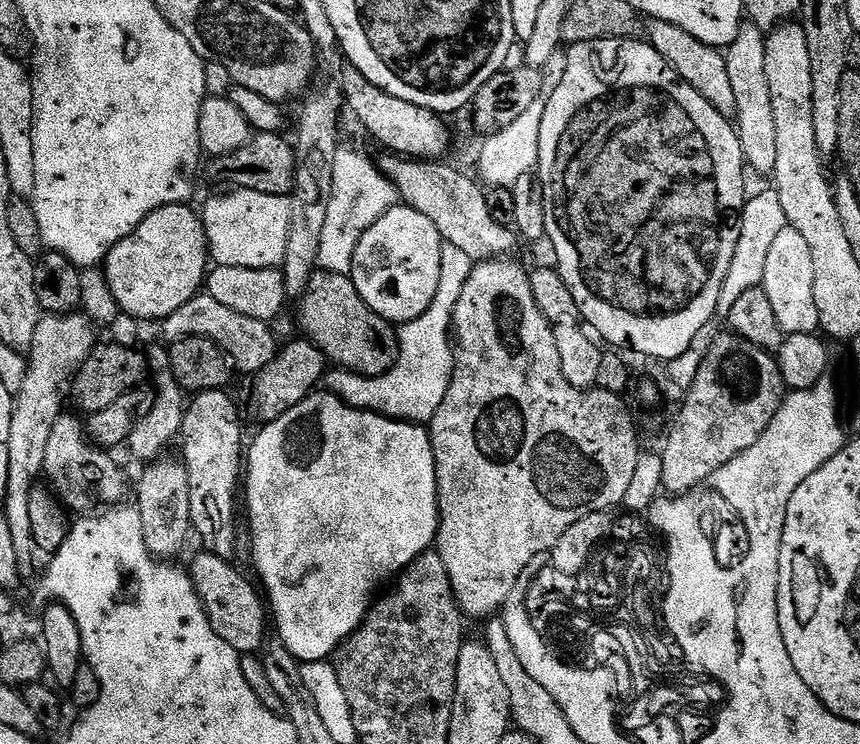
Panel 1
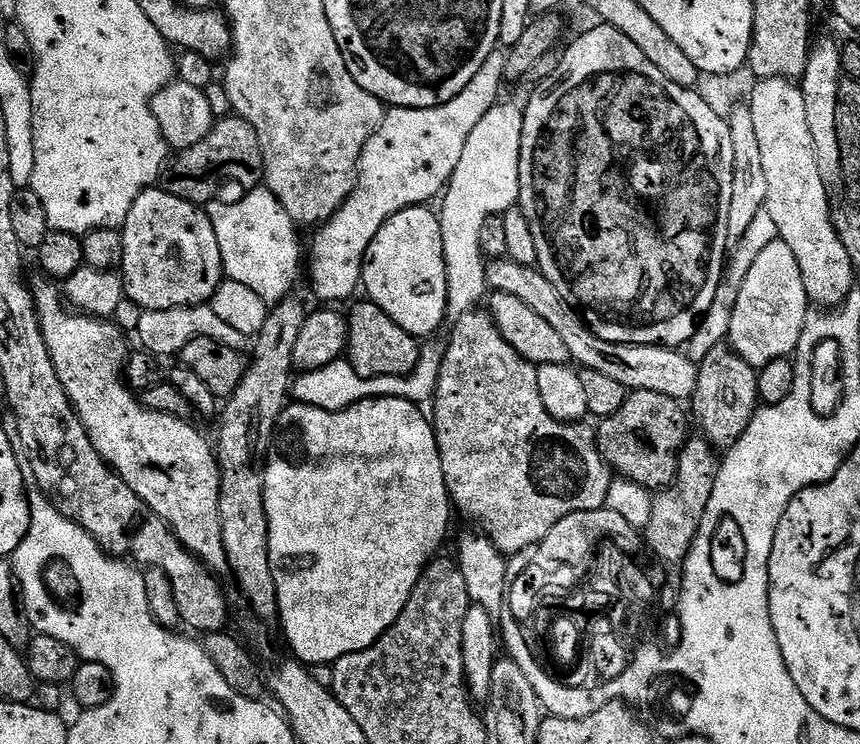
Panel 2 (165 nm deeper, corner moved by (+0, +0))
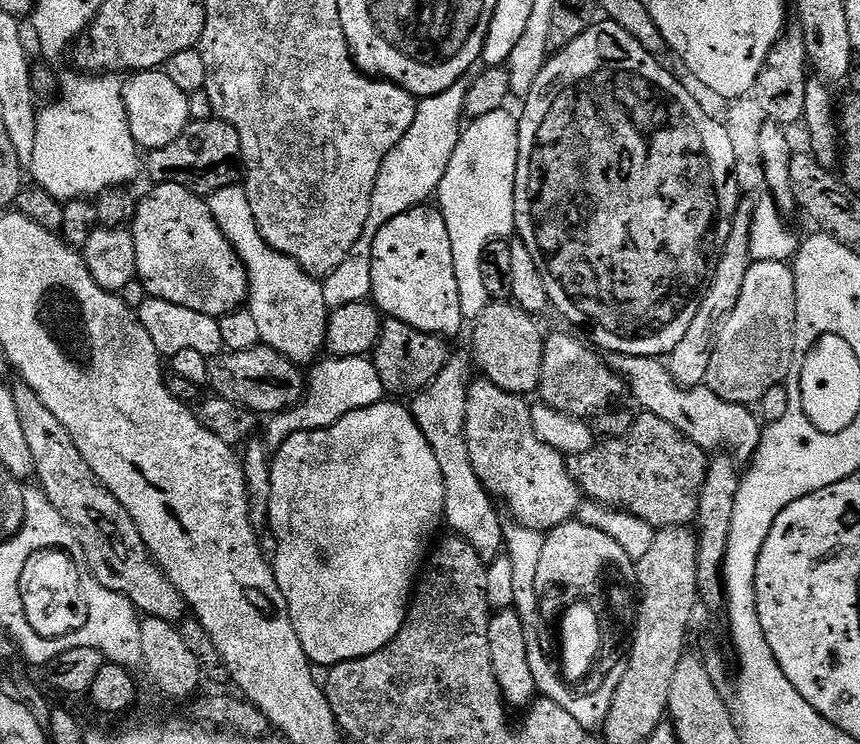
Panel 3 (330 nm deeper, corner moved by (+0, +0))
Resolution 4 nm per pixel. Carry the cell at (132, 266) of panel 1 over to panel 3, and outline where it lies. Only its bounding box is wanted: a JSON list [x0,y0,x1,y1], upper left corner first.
[130,184,248,318]

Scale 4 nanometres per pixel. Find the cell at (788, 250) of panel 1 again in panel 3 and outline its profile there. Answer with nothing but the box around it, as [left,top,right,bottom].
[706,262,796,405]

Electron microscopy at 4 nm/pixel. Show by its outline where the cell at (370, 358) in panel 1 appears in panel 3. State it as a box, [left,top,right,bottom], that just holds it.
[370,318,450,394]

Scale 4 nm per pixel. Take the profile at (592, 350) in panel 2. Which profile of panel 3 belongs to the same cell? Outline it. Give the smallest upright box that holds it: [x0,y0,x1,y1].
[607,354,762,466]

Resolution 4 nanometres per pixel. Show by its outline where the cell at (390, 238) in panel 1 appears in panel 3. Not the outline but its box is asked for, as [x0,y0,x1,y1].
[372,206,466,338]

